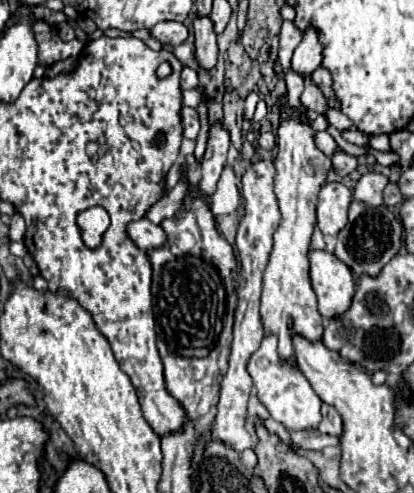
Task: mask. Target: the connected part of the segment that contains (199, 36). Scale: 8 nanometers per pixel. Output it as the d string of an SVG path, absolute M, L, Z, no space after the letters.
M194 16L194 34L196 34L196 58L202 68L210 70L218 60L216 32L212 30L212 22L208 16Z

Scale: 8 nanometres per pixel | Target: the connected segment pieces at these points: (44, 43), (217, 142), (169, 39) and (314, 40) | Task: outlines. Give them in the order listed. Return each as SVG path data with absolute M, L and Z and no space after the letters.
M36 22L34 34L38 40L38 60L42 66L50 66L50 64L54 64L58 60L66 60L70 56L76 58L84 48L84 44L80 40L62 42L56 28L46 22Z
M222 122L210 124L206 152L204 152L204 158L200 162L200 166L202 166L202 178L198 182L198 190L206 198L210 198L214 194L214 190L216 190L216 182L220 178L222 166L226 164L228 146L230 146L230 134L224 128L224 124Z
M158 22L150 32L162 44L172 44L172 46L182 44L188 38L188 28L180 22Z
M308 28L306 36L302 38L302 42L294 50L292 68L300 76L306 76L306 74L314 72L316 68L320 68L320 62L322 62L322 46L318 42L318 36L316 36L314 28Z

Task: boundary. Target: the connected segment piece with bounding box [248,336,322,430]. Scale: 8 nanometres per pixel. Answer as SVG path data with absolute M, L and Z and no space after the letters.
M266 336L260 344L260 348L252 354L248 362L248 372L254 380L254 388L258 394L258 400L266 406L270 416L284 424L288 430L314 430L320 424L320 404L322 400L312 390L310 382L304 378L300 370L294 366L288 366L276 352L278 338Z

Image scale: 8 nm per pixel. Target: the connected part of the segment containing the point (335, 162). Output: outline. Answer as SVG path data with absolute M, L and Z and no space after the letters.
M338 150L334 156L332 156L332 168L336 170L338 176L348 176L352 170L356 170L360 164L360 158L356 156L350 156L342 150Z

